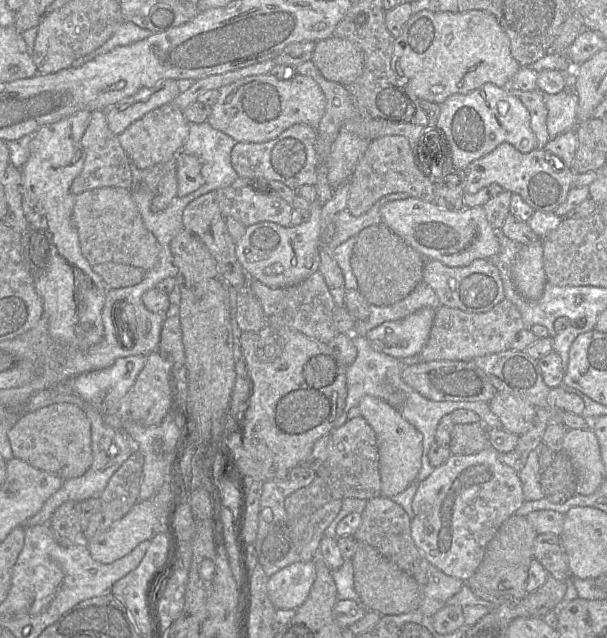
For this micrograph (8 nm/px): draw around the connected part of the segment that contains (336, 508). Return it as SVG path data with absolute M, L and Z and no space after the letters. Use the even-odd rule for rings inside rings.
M330 433L319 438L307 459L293 467L285 478L267 480L263 484L258 532L254 545L258 563L268 577L292 563L312 561L318 554L319 543L327 527L341 510L340 499L329 501L312 514L301 517L291 516L285 508L285 500L288 496L312 483L322 461L327 457L326 448L329 442Z

